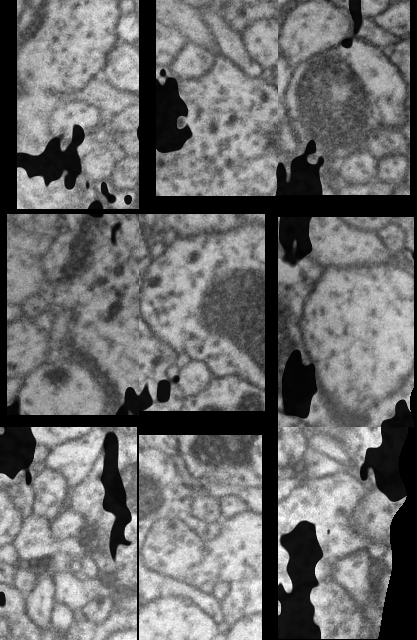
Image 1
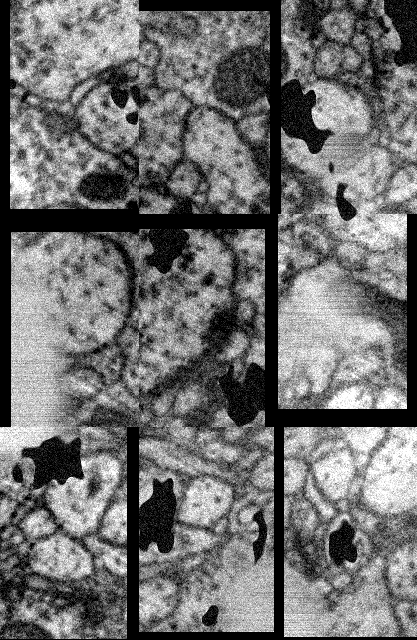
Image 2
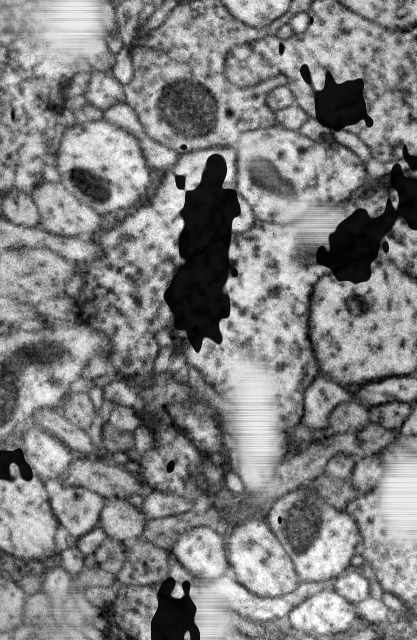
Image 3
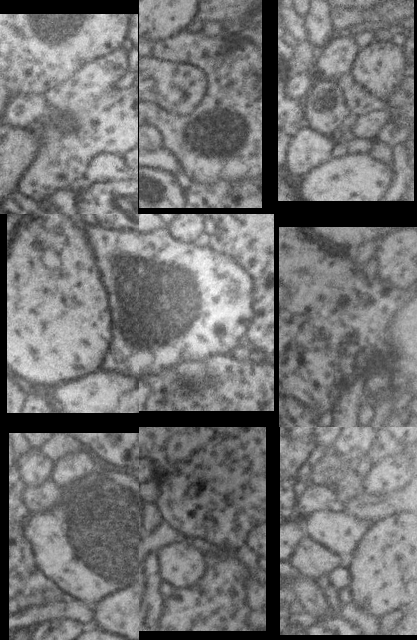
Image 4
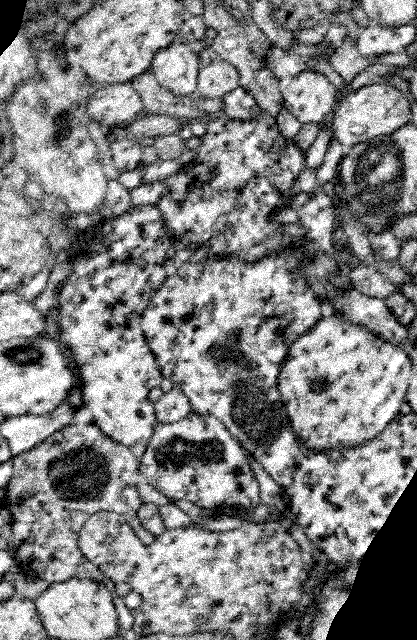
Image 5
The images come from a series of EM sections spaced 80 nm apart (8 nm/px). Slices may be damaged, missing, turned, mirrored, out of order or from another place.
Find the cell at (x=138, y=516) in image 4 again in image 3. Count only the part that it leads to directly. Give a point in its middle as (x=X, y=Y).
(x=321, y=540)

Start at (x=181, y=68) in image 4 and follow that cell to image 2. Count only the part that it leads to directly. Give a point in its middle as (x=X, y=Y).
(x=56, y=23)

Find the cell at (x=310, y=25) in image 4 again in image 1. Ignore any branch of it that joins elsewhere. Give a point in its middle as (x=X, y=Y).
(x=39, y=602)

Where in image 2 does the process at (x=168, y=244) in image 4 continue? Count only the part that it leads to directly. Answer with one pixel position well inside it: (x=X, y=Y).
(x=170, y=296)

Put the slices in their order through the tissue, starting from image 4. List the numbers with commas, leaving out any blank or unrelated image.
4, 1, 5, 3, 2

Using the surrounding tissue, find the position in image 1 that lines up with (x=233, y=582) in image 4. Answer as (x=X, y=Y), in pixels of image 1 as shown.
(x=222, y=22)

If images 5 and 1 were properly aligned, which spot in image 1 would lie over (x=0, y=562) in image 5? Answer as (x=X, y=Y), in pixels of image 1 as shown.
(x=91, y=591)

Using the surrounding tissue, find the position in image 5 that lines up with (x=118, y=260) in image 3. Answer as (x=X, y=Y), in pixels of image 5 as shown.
(x=92, y=304)

